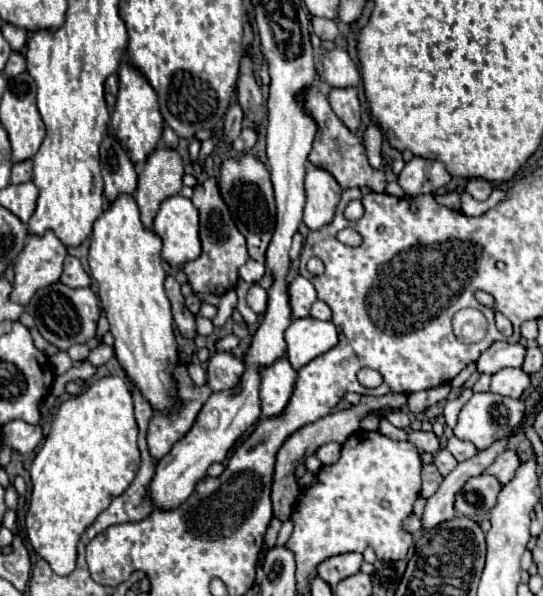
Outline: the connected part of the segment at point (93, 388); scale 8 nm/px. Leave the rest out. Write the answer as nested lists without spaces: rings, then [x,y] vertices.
[[[105,376],[85,388],[79,396],[65,400],[53,422],[51,432],[31,462],[31,502],[27,510],[27,536],[35,552],[49,562],[55,574],[71,574],[77,560],[77,544],[81,534],[93,524],[93,520],[107,510],[113,498],[121,496],[133,482],[139,470],[139,448],[137,448],[137,426],[133,416],[133,398],[129,386],[119,376]]]

